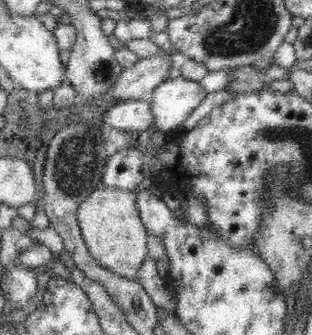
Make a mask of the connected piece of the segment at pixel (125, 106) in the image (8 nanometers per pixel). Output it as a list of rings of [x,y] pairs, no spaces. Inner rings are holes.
[[[126,100],[114,103],[103,115],[107,129],[116,127],[120,131],[148,131],[154,125],[150,104],[140,100]]]

